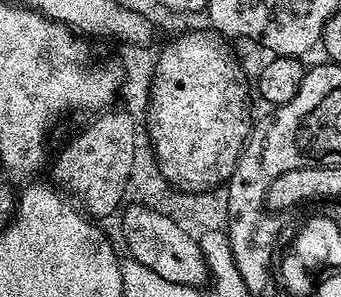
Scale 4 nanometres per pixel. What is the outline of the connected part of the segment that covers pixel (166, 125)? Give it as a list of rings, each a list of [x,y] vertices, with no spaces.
[[[211,28],[206,29],[190,29],[186,33],[182,33],[171,38],[172,41],[164,50],[156,53],[156,70],[154,71],[154,79],[152,80],[152,90],[150,91],[150,101],[148,103],[148,116],[146,124],[148,124],[147,140],[150,142],[152,151],[156,156],[158,167],[162,171],[162,175],[168,181],[169,185],[174,186],[181,192],[187,193],[208,193],[211,189],[223,186],[232,178],[234,167],[238,163],[240,154],[244,152],[244,147],[250,132],[250,124],[248,125],[248,89],[250,93],[250,85],[244,82],[244,73],[240,70],[240,65],[236,62],[236,57],[232,54],[232,49],[227,40],[221,37],[219,33]]]

